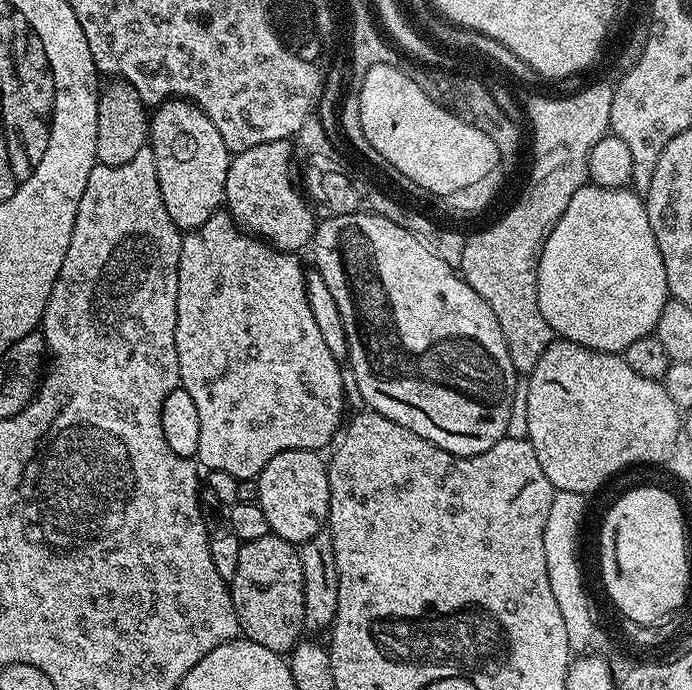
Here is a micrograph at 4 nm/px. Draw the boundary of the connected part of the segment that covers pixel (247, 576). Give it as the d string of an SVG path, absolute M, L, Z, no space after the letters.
M271 534L266 538L243 541L238 550L238 568L230 581L230 591L234 610L238 614L240 631L247 639L258 642L258 646L266 646L266 650L274 650L281 654L291 653L300 643L302 633L305 631L304 579L297 545Z

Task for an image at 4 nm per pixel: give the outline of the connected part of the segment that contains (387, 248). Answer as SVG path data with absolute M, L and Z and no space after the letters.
M342 214L321 219L312 236L311 252L316 259L315 271L320 272L322 278L326 278L326 286L330 286L334 302L338 302L338 311L342 314L342 322L346 326L348 335L347 363L352 364L352 376L356 379L356 388L371 411L398 422L398 426L406 426L406 430L414 430L414 434L434 442L442 450L455 456L477 456L490 450L494 442L507 436L518 373L510 362L510 350L506 350L506 338L502 338L502 326L498 326L494 310L486 306L486 302L466 283L457 269L450 267L437 252L432 251L413 232L407 232L402 226L374 214Z

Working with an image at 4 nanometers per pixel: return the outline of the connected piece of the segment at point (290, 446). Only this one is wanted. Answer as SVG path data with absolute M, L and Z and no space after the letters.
M224 210L215 212L201 228L191 229L180 242L176 349L178 350L180 387L186 390L186 394L190 394L195 408L198 409L198 450L195 459L201 465L204 463L205 469L222 470L238 481L257 479L266 466L266 462L270 462L274 454L282 454L282 450L298 450L299 448L324 450L328 443L331 445L337 439L341 431L340 419L344 416L344 376L340 373L342 364L334 358L334 354L330 354L322 333L314 322L310 302L306 302L304 282L306 268L305 265L300 265L300 258L299 255L291 252L279 252L271 244L240 231L236 221Z

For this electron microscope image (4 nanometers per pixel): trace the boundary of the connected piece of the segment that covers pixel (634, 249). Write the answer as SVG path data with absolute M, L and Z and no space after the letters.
M595 186L580 188L578 194L574 194L574 198L570 198L570 206L566 206L562 218L558 218L558 226L554 226L554 230L546 238L544 249L540 251L536 285L538 286L538 306L542 310L542 318L546 318L553 333L561 340L569 340L595 351L620 354L623 353L626 346L630 346L630 342L638 342L638 338L653 335L658 322L658 314L662 314L662 306L670 298L670 293L666 266L662 262L662 254L658 250L654 230L650 230L650 218L644 209L644 200L635 191L628 188L598 188Z

